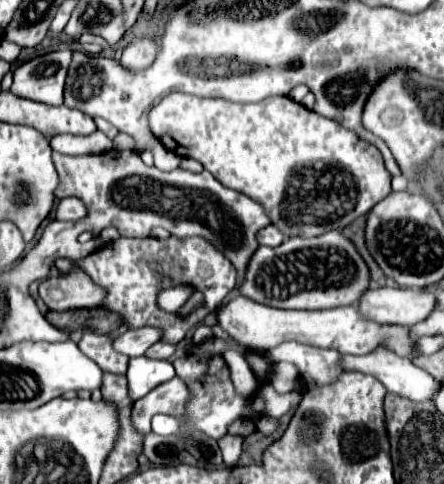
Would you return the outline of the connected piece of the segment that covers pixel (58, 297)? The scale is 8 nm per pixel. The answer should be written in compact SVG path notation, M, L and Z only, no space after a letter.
M76 270L68 276L46 278L38 286L38 294L50 310L76 310L76 308L94 308L102 302L106 292L100 286L94 286L82 270Z

